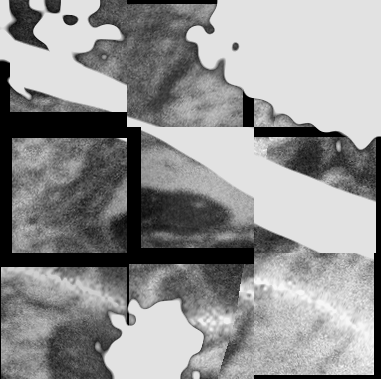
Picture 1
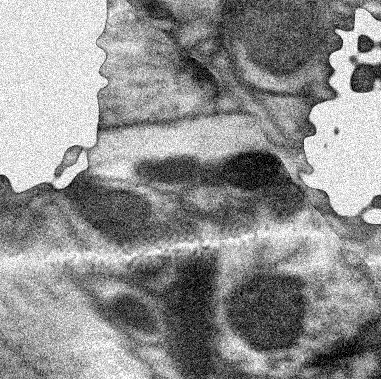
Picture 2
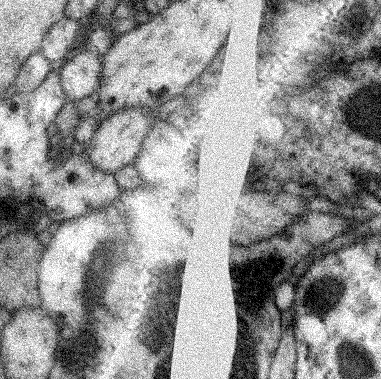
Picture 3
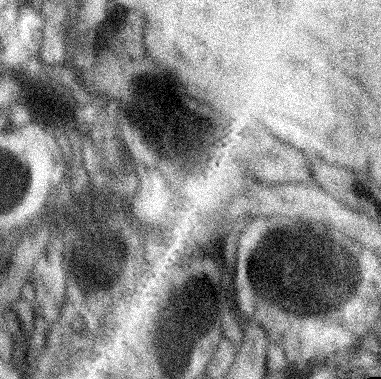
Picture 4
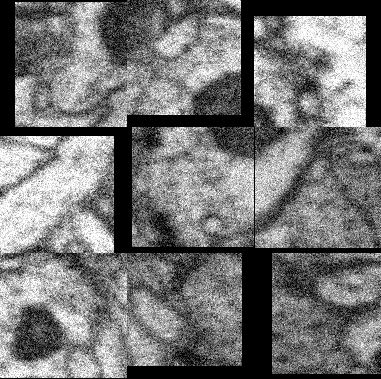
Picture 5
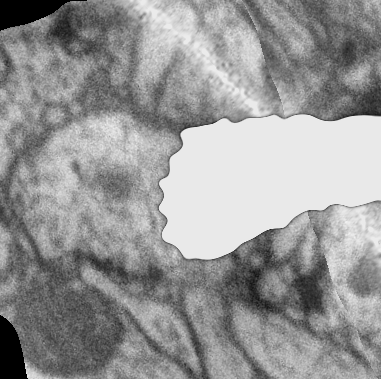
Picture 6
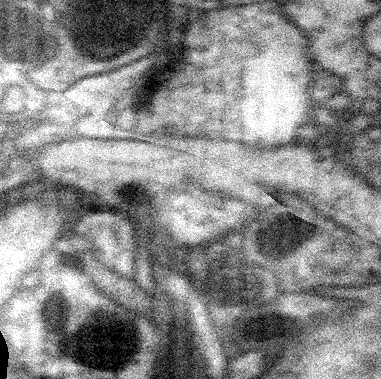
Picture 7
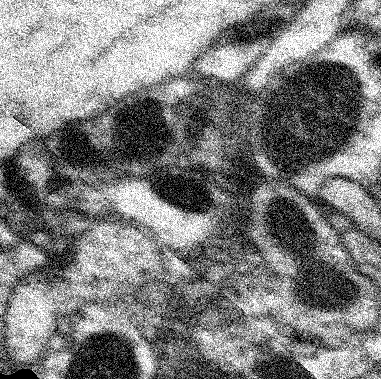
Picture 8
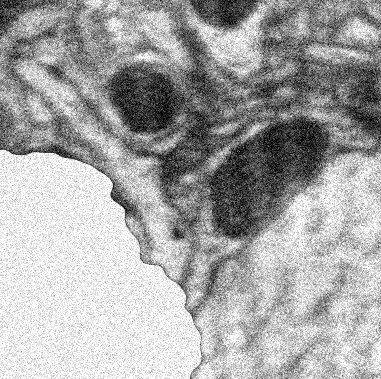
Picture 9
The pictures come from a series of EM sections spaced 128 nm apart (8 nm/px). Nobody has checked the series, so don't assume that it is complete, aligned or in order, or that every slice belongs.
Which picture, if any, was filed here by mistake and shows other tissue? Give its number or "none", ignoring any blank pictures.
3

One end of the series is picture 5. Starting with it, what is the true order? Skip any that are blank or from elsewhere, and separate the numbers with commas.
5, 6, 7, 2, 1, 8, 4, 9

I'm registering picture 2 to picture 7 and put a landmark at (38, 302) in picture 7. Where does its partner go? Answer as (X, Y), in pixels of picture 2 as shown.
(336, 280)

